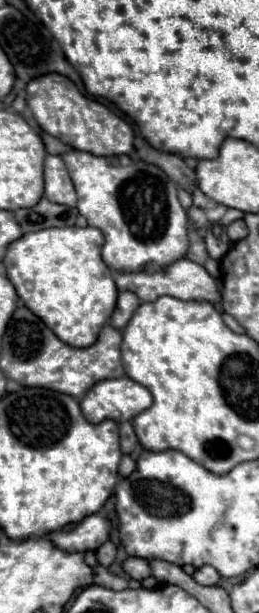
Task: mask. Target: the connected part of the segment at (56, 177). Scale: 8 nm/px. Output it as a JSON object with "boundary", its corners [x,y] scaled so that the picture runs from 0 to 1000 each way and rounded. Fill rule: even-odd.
{"boundary":[[[185,253],[170,263],[170,295],[178,308],[170,318],[201,331],[293,338],[293,312],[278,302],[278,292],[263,285],[263,276],[224,253]]]}

